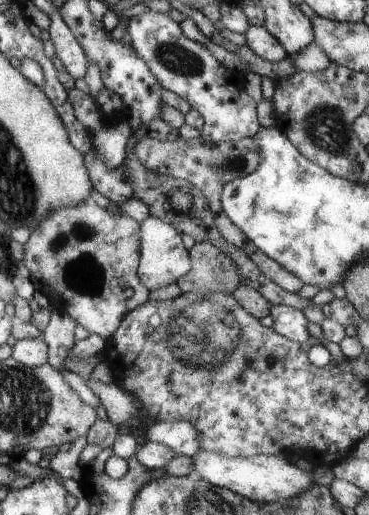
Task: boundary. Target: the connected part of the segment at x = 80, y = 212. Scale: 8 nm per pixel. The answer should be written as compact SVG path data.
M92 199L76 207L63 207L50 212L49 216L31 230L31 237L25 243L23 264L29 270L32 283L52 303L53 309L66 314L89 334L112 337L123 317L148 301L150 290L138 279L139 223L131 217L111 217Z

